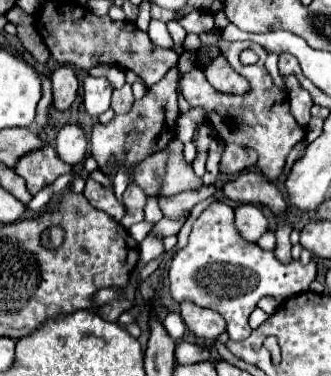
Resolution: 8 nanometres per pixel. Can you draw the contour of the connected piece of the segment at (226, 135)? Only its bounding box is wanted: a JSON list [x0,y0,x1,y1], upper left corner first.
[179,28,307,180]

